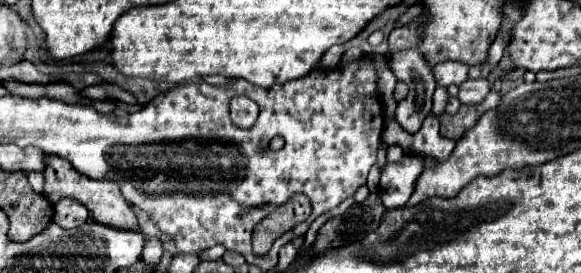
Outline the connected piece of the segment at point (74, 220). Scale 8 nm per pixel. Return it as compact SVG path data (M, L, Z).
M61 199L59 203L55 203L55 217L53 217L53 221L57 225L61 225L63 229L79 227L79 225L83 225L87 221L87 217L89 217L89 211L79 201Z

